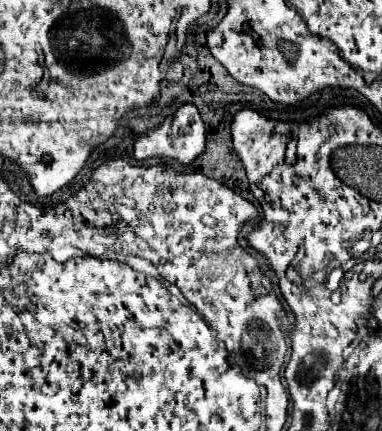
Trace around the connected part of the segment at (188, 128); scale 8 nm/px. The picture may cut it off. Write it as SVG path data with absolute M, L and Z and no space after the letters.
M195 104L179 106L177 112L171 118L167 118L159 128L147 130L145 134L137 134L133 144L133 156L137 160L159 156L159 158L175 158L181 164L191 164L203 150L205 150L205 126Z

